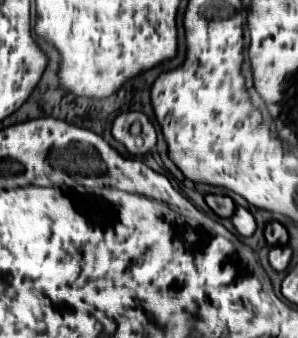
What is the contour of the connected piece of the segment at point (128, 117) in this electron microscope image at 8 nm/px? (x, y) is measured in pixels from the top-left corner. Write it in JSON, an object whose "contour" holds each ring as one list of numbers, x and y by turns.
{"contour":[[123,112,115,118,111,134,131,154,147,154,157,144,157,132,143,112]]}

